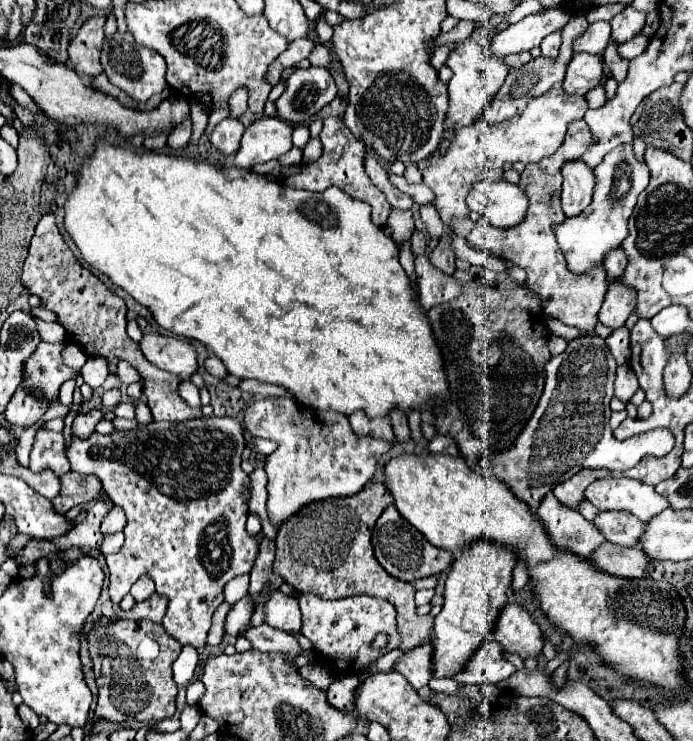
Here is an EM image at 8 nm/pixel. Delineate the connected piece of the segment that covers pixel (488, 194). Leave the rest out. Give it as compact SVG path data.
M480 181L468 195L468 207L484 215L494 227L510 229L526 219L528 197L514 183Z

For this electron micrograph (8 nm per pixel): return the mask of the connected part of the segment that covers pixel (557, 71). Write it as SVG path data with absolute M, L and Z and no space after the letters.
M572 15L572 19L566 23L564 29L566 29L566 33L562 33L562 45L560 45L558 57L554 57L554 59L550 59L550 57L538 57L538 59L532 59L526 65L520 65L520 67L512 69L508 73L508 77L506 77L504 85L500 87L500 91L496 93L494 101L486 107L486 119L488 119L488 123L508 121L508 119L520 115L534 97L540 97L540 95L544 95L544 91L550 91L550 87L554 87L556 83L558 85L562 83L566 65L570 63L572 53L574 53L572 45L576 41L576 37L580 37L588 29L588 21L584 19L584 15Z

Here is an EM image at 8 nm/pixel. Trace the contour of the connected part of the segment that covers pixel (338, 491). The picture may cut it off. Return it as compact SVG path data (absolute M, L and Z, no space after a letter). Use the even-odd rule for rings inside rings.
M292 395L284 397L268 397L258 399L248 405L244 413L244 427L252 437L262 437L278 443L278 449L264 459L264 471L268 475L268 515L276 529L286 523L292 515L296 515L308 503L330 497L352 497L364 489L364 485L372 479L376 471L376 461L392 447L392 443L384 443L372 437L358 437L352 433L348 417L338 411L320 411L312 407L304 407L296 403Z

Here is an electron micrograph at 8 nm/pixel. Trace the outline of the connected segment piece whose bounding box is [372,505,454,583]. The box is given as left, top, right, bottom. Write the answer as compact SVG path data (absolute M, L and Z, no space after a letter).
M394 505L386 507L384 513L380 515L374 533L372 533L372 547L374 547L374 555L378 559L378 563L396 579L400 581L414 581L420 577L430 577L430 575L438 575L442 571L446 571L448 567L452 567L454 563L454 555L450 551L440 551L436 549L432 543L428 543L428 539L424 539L424 535L412 527Z

